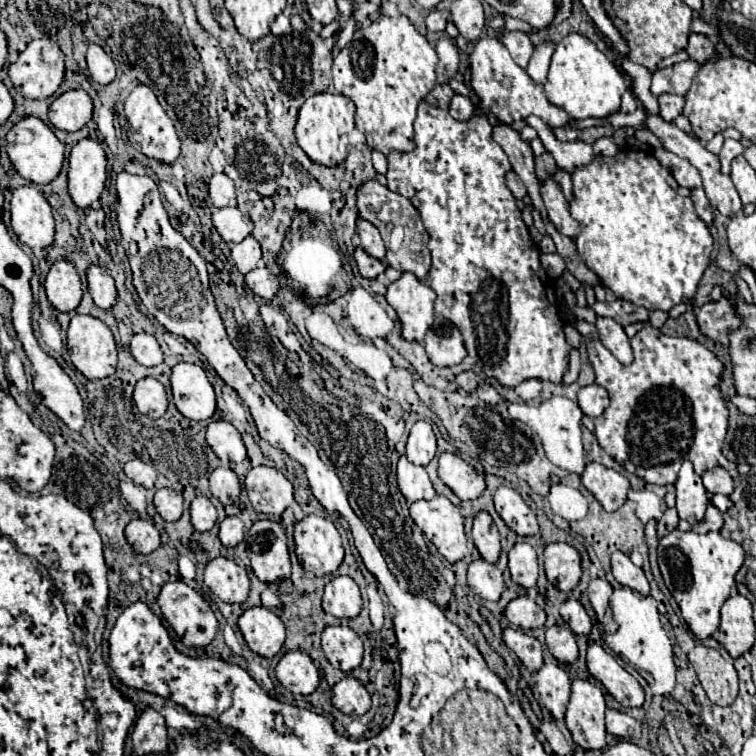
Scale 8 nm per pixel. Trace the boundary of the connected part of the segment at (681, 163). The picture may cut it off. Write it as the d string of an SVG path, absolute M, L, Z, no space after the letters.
M657 149L653 153L667 169L671 169L675 181L681 185L681 187L687 187L687 189L695 189L695 187L701 187L701 175L697 171L697 167L693 167L687 159L681 159L665 149Z

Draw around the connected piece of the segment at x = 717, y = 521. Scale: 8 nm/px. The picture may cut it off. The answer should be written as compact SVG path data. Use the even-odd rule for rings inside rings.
M709 503L705 517L703 517L699 523L695 523L695 525L691 527L691 531L693 531L693 533L719 531L719 529L721 529L721 523L723 523L723 513L721 513L715 505L711 505L711 503Z

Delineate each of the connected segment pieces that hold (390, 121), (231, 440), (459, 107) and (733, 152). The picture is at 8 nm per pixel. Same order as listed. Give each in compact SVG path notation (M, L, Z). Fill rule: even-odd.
M379 15L369 27L361 27L353 41L341 49L333 61L333 83L341 95L355 103L355 125L365 133L371 149L383 155L413 151L417 105L435 87L435 65L435 49L405 15Z
M211 421L207 425L205 439L207 439L207 445L221 461L241 463L247 457L239 431L227 421Z
M455 95L453 101L451 101L451 107L449 107L449 115L457 121L469 121L471 115L473 115L471 99L463 97L463 95Z
M725 139L723 143L723 149L719 153L719 163L721 163L721 173L729 175L729 167L731 167L731 161L743 153L743 145L735 139Z

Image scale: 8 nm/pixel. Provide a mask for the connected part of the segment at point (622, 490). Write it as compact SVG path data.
M601 463L585 465L585 471L581 473L581 483L609 513L617 511L625 503L627 493L631 489L627 477L623 477L615 469L601 467Z

